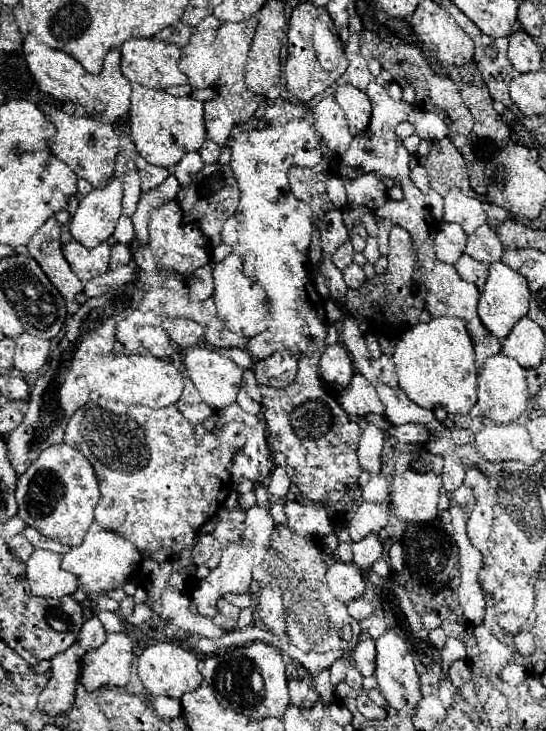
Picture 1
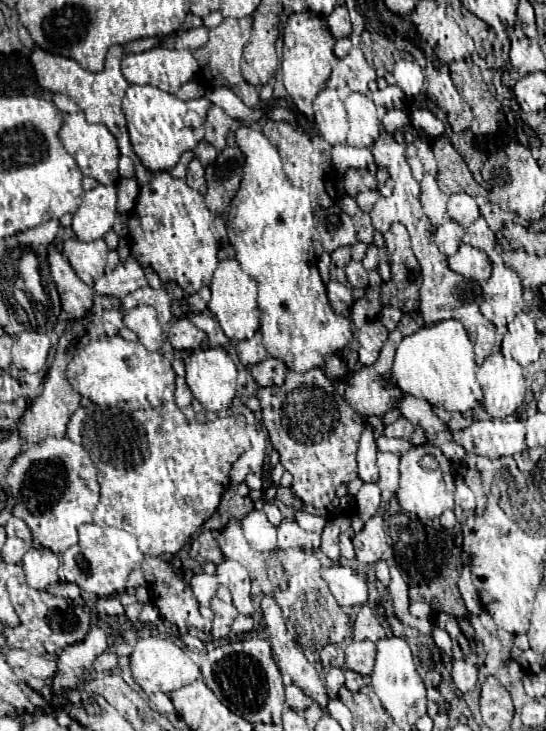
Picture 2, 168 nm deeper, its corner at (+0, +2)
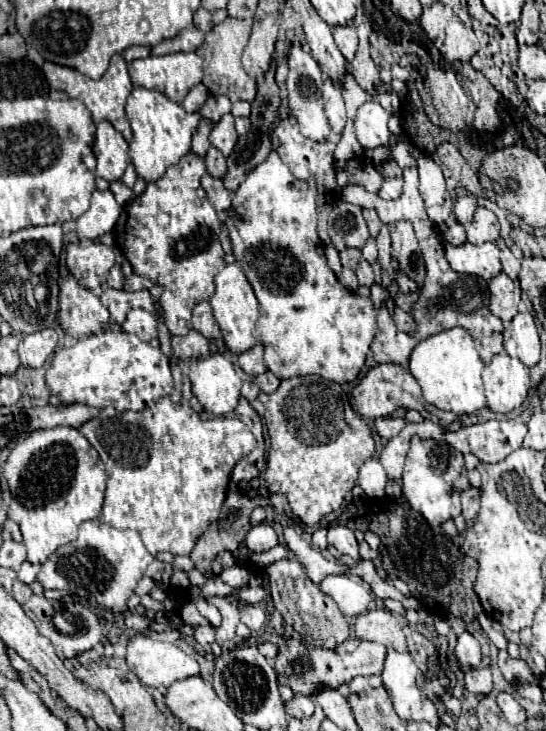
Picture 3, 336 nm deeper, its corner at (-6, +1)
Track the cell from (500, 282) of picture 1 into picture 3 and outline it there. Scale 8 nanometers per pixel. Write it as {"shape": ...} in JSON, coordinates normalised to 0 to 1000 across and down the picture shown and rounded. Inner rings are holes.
{"shape":[[[914,373],[896,384],[896,401],[899,401],[899,415],[896,423],[903,431],[910,431],[918,439],[936,439],[947,431],[947,417],[951,417],[951,398],[925,373]]]}

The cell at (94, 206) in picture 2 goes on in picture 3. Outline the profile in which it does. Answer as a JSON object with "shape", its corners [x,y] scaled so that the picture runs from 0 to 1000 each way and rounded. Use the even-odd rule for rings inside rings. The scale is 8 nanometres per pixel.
{"shape":[[[170,261],[167,283],[141,300],[141,324],[145,327],[178,327],[200,319],[222,294],[222,280],[211,275],[207,264]]]}

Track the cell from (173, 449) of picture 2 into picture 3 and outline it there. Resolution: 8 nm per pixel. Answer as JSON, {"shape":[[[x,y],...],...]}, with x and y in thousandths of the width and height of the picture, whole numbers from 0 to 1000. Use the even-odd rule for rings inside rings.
{"shape":[[[328,497],[313,499],[313,510],[317,535],[306,543],[295,543],[280,557],[262,562],[214,562],[196,557],[181,565],[181,570],[159,576],[159,581],[145,587],[192,633],[192,688],[181,710],[211,724],[255,726],[262,746],[277,759],[295,754],[310,754],[317,759],[350,756],[364,732],[375,729],[405,702],[423,642],[441,625],[467,614],[467,598],[441,573],[405,570],[394,576],[368,576],[364,568],[346,557],[346,546],[353,543],[346,516]]]}

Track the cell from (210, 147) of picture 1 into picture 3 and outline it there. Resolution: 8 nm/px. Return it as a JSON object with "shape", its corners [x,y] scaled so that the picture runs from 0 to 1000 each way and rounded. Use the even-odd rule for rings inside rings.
{"shape":[[[383,201],[379,212],[375,212],[375,226],[379,226],[379,237],[383,237],[386,242],[408,245],[412,237],[416,237],[412,215],[408,215],[408,209],[401,209],[401,204],[394,204],[394,201]]]}

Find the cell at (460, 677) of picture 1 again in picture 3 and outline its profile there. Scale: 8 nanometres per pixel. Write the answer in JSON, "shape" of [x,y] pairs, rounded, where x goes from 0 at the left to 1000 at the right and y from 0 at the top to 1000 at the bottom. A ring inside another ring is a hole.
{"shape":[[[863,915],[852,921],[852,943],[870,951],[892,951],[903,943],[899,915]]]}

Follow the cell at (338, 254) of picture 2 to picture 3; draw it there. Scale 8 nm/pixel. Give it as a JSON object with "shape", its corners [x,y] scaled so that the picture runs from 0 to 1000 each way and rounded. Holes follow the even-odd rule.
{"shape":[[[628,341],[625,343],[625,360],[628,360],[628,365],[654,368],[658,357],[661,357],[661,343],[658,341]]]}

